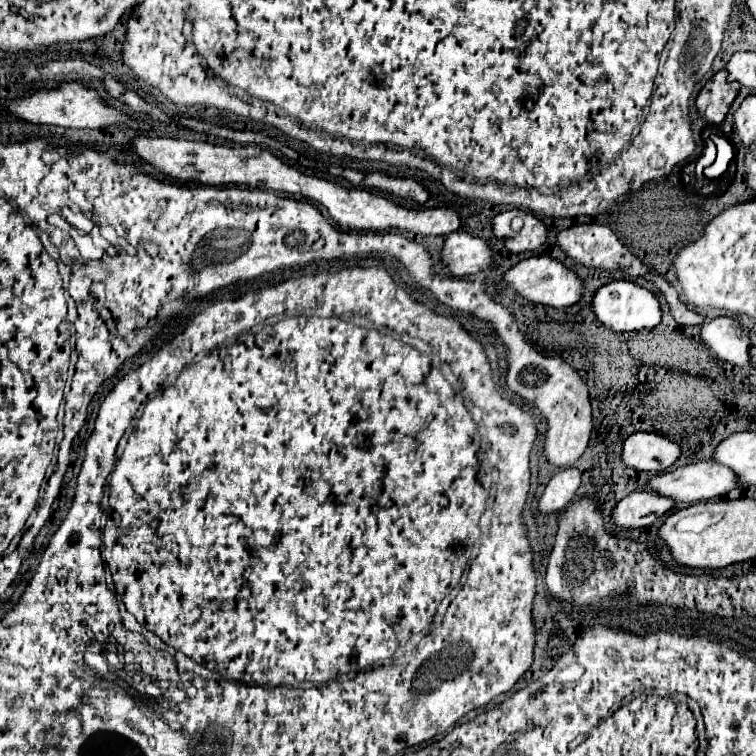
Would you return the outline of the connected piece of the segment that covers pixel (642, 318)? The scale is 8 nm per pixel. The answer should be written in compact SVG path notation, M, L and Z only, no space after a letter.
M618 280L618 282L610 282L606 286L602 286L592 300L592 310L596 314L596 318L616 330L616 332L628 332L628 330L652 330L654 326L660 324L662 320L662 310L660 310L660 300L656 294L652 294L650 290L634 284L634 282L626 282L626 280Z

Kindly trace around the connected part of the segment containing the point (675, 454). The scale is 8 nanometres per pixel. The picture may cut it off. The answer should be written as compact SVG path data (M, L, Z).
M636 432L624 442L622 462L634 470L664 472L680 456L682 448L678 442L656 432Z

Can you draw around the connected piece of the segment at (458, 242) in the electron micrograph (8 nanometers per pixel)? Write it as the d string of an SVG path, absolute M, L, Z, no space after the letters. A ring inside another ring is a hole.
M454 232L446 238L442 262L452 276L468 276L494 266L494 252L486 240L468 232Z

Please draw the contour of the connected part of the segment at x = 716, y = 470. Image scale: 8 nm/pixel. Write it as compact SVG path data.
M694 462L688 466L680 466L680 468L672 468L666 474L654 476L646 486L642 486L642 490L652 490L652 492L660 492L662 496L666 494L668 498L676 500L676 504L692 504L692 502L700 502L700 500L712 500L712 498L720 498L726 496L730 490L738 488L738 478L734 474L734 470L730 470L724 464L716 464L716 462Z

